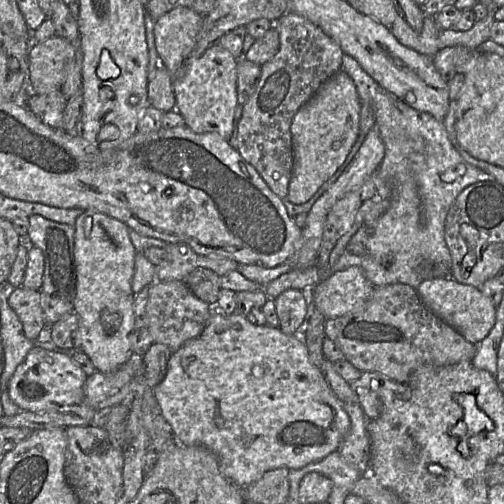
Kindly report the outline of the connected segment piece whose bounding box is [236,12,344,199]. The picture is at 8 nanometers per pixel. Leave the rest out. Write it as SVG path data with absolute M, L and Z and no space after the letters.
M287 12L273 22L279 34L279 50L261 66L261 76L253 95L243 106L242 115L237 123L236 150L242 158L251 164L267 183L270 189L281 199L287 199L289 182L293 168L293 149L290 127L293 117L318 88L332 75L342 69L344 52L340 46L321 28L305 17Z

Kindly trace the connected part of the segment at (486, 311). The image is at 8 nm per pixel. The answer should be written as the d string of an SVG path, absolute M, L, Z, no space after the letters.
M449 277L424 280L415 290L432 312L474 345L478 345L495 324L497 307L474 286L459 283Z

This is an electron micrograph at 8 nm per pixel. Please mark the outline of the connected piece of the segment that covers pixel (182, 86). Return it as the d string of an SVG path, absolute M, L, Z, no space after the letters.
M213 43L200 56L186 61L186 72L172 82L175 110L185 120L185 125L195 133L214 132L228 140L234 131L237 102L237 63L226 49Z

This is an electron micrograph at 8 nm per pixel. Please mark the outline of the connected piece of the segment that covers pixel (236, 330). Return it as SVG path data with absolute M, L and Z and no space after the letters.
M217 306L213 308L203 332L171 353L164 378L153 388L160 414L170 426L176 441L181 445L199 445L210 450L217 457L221 474L238 487L246 487L257 481L266 471L281 467L302 468L323 459L331 452L338 451L350 429L349 415L345 411L342 401L332 391L322 370L311 362L307 346L298 334L286 335L280 328L274 328L268 324L254 325L246 316L238 312L225 314L217 309Z

